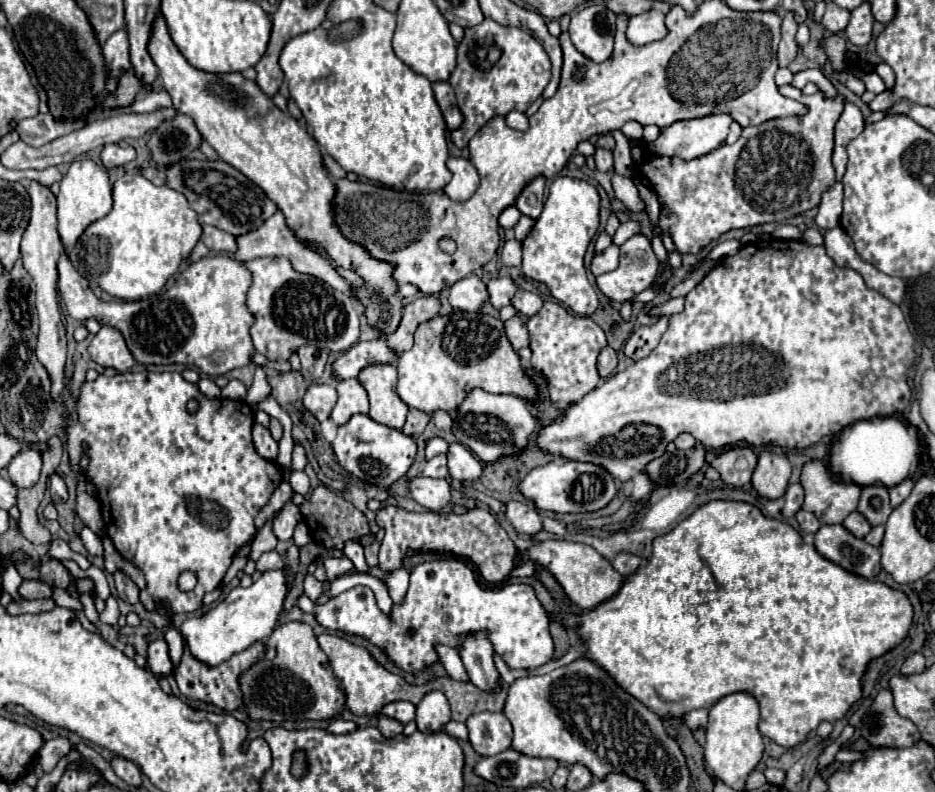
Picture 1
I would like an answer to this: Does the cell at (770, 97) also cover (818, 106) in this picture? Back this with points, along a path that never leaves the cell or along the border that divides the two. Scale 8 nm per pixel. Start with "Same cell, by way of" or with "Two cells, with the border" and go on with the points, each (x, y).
Two cells, with the border (742, 128), (762, 125), (764, 122), (773, 119), (792, 116), (800, 117), (808, 113), (807, 106), (804, 106), (795, 98), (781, 95), (778, 88)

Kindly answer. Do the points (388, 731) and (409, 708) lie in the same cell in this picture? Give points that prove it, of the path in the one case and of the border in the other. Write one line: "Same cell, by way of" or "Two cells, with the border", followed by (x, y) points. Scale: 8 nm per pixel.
Two cells, with the border (380, 714), (386, 715), (391, 719), (396, 719), (397, 721), (399, 721), (399, 723), (402, 723), (404, 726)

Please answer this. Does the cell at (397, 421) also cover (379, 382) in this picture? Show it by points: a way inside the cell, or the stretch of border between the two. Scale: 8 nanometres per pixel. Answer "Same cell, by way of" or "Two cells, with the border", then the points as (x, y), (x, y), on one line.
Same cell, by way of (394, 421)

